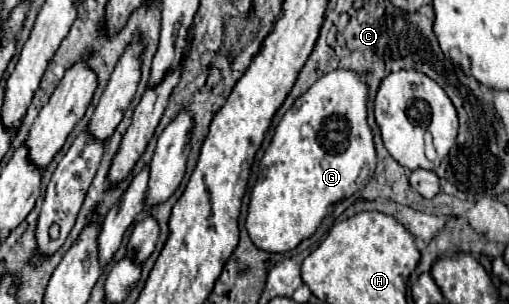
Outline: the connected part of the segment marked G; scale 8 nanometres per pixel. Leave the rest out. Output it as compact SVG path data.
M335 69L315 81L281 117L249 201L247 231L259 249L269 253L295 249L317 231L331 205L367 185L377 163L367 123L367 93L367 83L355 71Z

